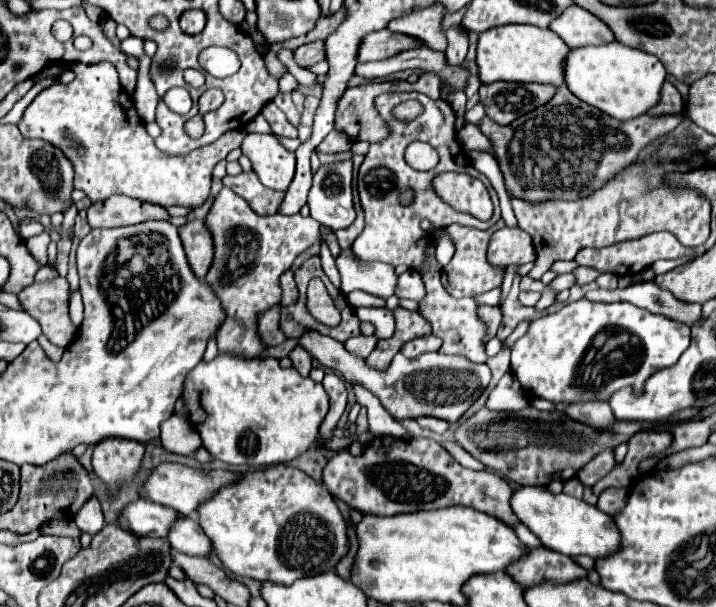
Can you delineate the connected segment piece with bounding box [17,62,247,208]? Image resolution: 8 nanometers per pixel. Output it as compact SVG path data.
M73 64L75 78L69 84L53 84L43 90L23 112L19 132L27 138L43 138L61 148L75 166L77 190L83 190L91 202L105 200L113 194L147 200L161 206L199 206L209 196L211 172L219 160L241 146L243 130L223 134L215 144L193 150L185 156L169 156L161 152L153 138L145 132L143 120L135 110L135 118L127 116L121 100L129 100L119 84L113 64Z

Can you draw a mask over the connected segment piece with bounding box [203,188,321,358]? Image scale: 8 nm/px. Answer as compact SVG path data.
M223 188L215 196L205 222L213 236L215 256L203 282L211 286L225 312L225 320L215 334L219 352L233 352L245 358L259 356L265 350L265 344L257 334L257 318L271 306L279 304L279 276L291 268L293 260L303 250L307 250L313 242L321 242L321 224L311 216L303 218L301 214L259 216L229 188Z

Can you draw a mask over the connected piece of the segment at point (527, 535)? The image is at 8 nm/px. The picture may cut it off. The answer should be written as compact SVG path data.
M515 524L515 526L509 526L509 528L517 534L517 538L519 538L525 546L541 546L541 542L539 542L539 540L537 540L537 538L535 538L523 524L519 524L519 526Z

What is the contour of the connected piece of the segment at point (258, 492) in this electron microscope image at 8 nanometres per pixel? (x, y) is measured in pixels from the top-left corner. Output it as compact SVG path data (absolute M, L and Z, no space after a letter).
M279 464L267 470L243 472L239 480L223 486L197 508L199 524L209 538L221 564L237 576L291 584L303 576L315 576L333 570L337 560L347 552L347 522L339 512L333 496L305 472Z

